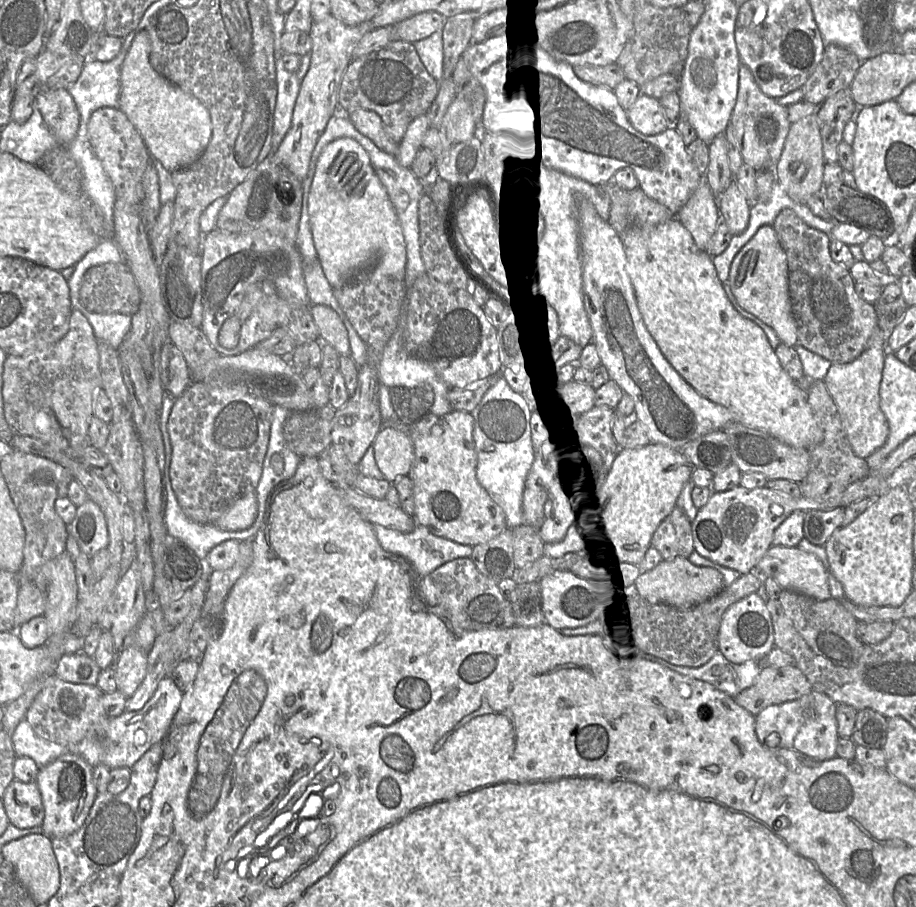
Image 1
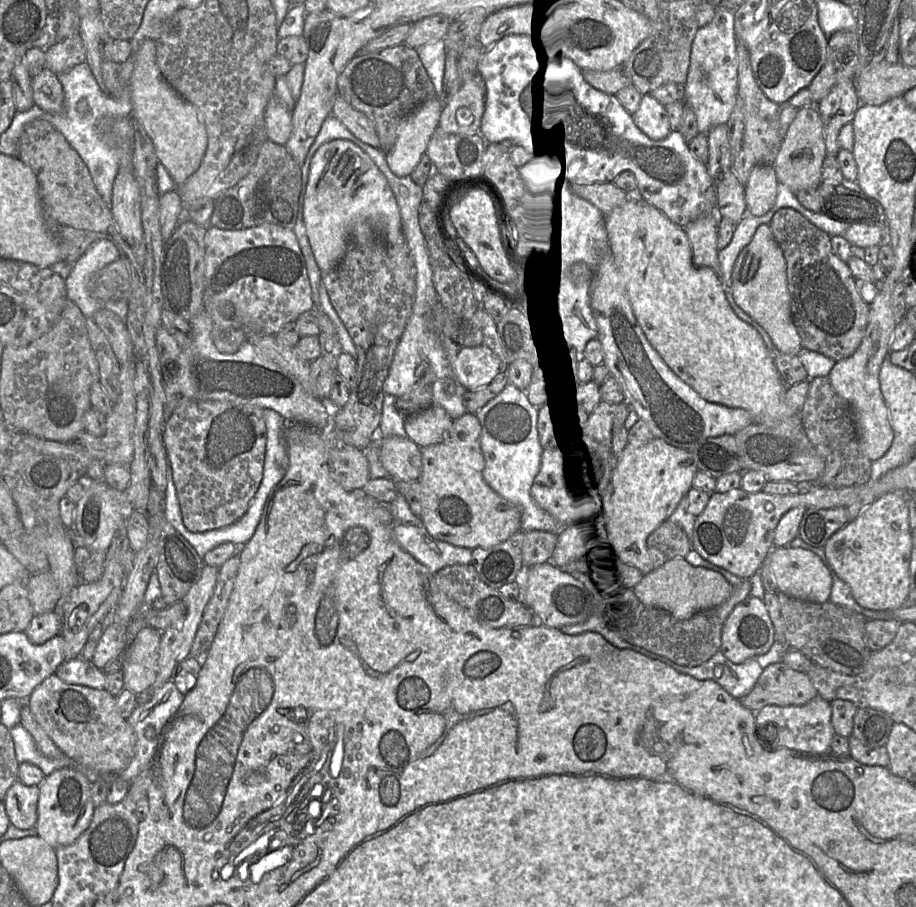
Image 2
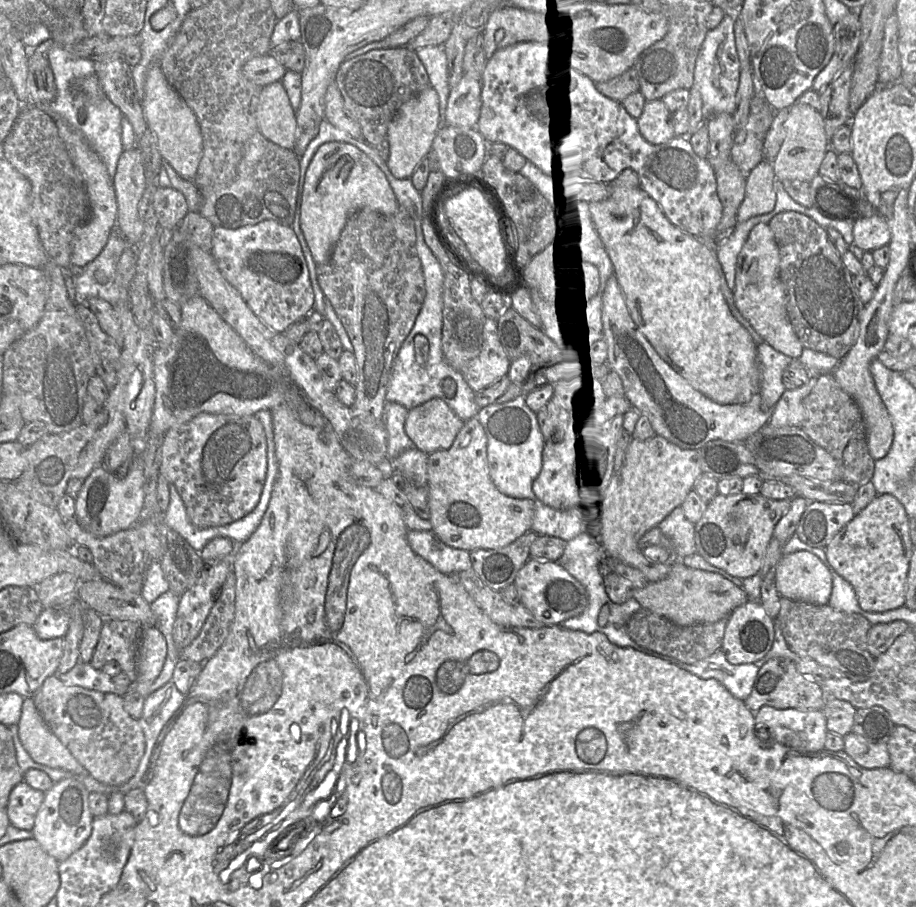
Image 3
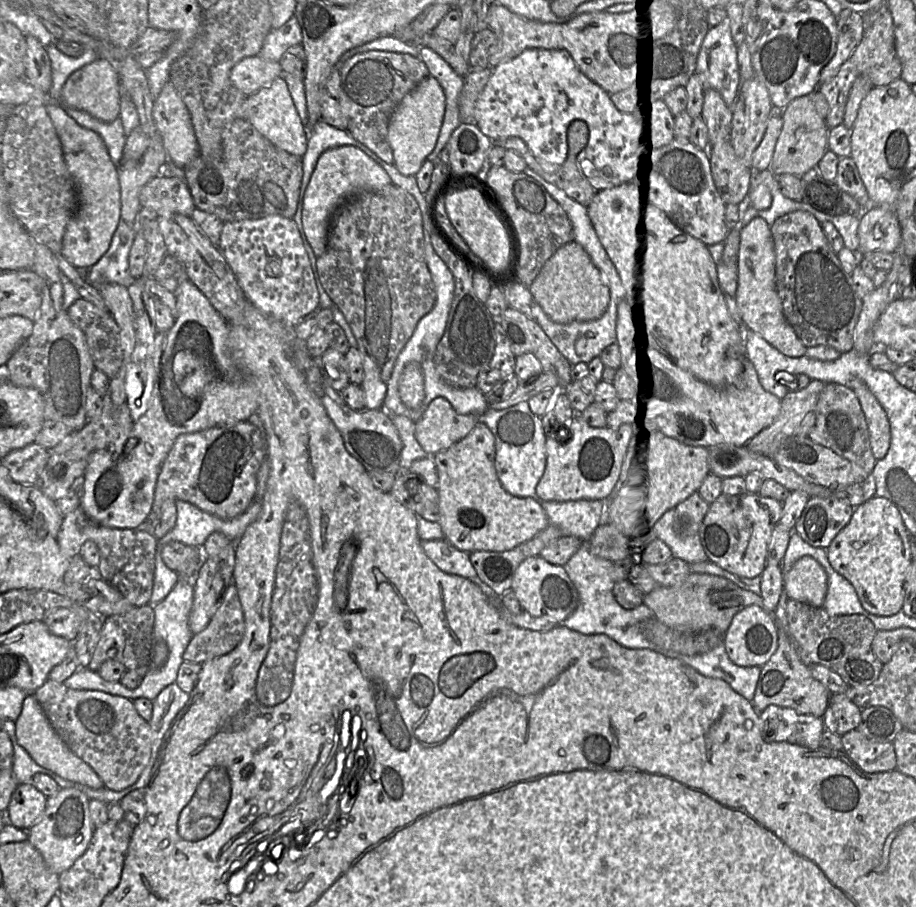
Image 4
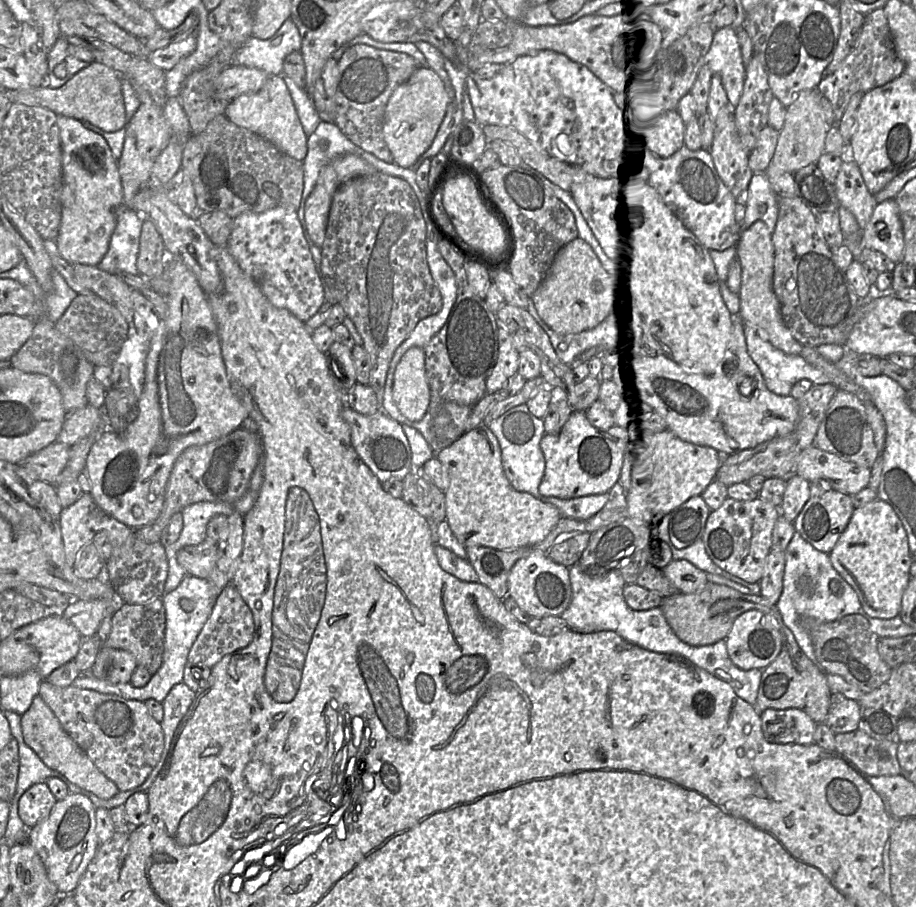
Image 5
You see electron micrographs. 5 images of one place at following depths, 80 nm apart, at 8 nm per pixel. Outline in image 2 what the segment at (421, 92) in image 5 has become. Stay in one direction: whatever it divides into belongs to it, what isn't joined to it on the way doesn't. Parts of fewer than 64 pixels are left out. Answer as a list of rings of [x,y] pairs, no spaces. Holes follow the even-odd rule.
[[[434,96],[406,115],[397,128],[397,138],[386,161],[398,177],[411,175],[421,157],[426,153],[428,142],[439,126],[443,103]]]

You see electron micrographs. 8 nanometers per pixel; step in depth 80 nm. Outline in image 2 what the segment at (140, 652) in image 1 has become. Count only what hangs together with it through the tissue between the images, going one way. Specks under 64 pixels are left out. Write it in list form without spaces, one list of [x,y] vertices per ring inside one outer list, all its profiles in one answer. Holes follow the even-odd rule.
[[[146,626],[129,641],[121,670],[124,689],[139,695],[152,686],[158,672],[161,635],[161,631]]]

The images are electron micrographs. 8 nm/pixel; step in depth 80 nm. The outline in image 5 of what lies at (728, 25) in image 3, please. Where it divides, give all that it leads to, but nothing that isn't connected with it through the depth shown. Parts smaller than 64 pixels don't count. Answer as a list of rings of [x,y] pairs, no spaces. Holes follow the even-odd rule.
[[[727,26],[715,30],[705,65],[721,77],[729,103],[734,108],[739,102],[746,76],[736,29]]]

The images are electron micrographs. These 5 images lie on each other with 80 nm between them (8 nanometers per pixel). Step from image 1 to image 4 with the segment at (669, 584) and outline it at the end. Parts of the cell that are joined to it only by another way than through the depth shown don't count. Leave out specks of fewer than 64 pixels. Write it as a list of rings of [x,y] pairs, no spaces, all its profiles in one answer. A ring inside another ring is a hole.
[[[691,572],[679,585],[658,586],[645,594],[643,603],[653,611],[654,617],[676,631],[698,633],[715,629],[725,634],[736,613],[750,605],[762,607],[762,598],[724,577]]]

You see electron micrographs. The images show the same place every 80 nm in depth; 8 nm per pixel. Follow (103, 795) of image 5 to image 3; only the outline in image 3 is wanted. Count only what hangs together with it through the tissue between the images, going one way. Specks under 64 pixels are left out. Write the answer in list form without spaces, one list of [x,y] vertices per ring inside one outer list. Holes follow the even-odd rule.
[[[32,697],[24,698],[17,726],[20,741],[33,761],[76,775],[89,774],[49,729]]]

